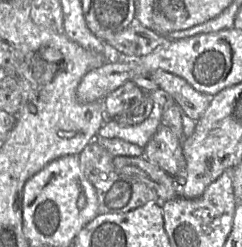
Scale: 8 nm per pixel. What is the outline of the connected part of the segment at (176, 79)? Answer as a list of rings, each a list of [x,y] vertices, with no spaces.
[[[162,69],[151,73],[159,88],[165,90],[184,114],[198,121],[209,106],[213,96],[195,90],[185,79]]]

